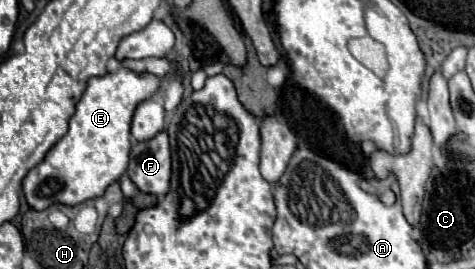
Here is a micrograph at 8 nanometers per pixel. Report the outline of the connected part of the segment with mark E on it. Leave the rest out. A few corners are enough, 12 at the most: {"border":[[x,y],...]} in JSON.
{"border":[[159,76],[89,80],[67,134],[23,180],[29,206],[103,196],[127,170]]}

